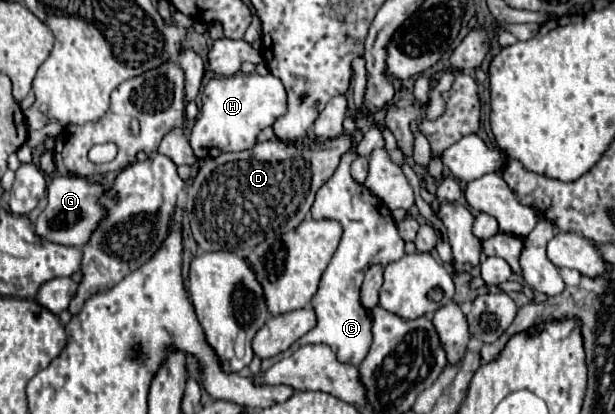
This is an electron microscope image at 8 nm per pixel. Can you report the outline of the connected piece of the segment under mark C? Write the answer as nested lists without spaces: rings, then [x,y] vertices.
[[[348,151],[342,159],[334,175],[320,187],[312,217],[314,219],[336,219],[344,227],[342,241],[338,245],[336,255],[332,257],[328,269],[322,275],[318,293],[312,299],[312,307],[318,317],[318,325],[306,333],[296,345],[308,343],[324,343],[328,345],[342,363],[360,365],[372,345],[372,315],[360,303],[360,287],[362,287],[362,267],[370,267],[374,262],[381,262],[385,258],[385,266],[397,261],[405,254],[405,242],[400,237],[396,223],[388,211],[388,207],[374,197],[364,185],[356,183],[350,177],[350,165],[358,155]]]

